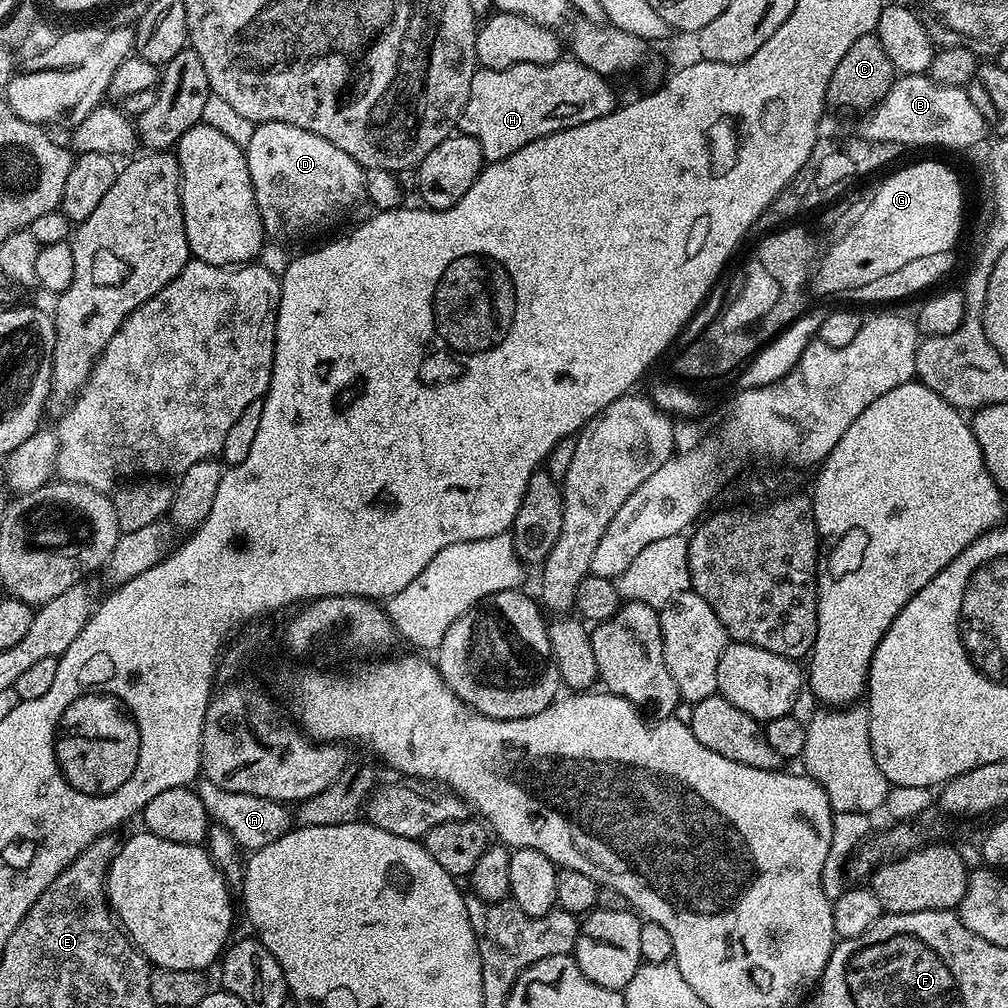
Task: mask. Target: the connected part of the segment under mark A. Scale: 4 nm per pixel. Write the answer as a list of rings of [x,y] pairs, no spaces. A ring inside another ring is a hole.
[[[201,779],[195,785],[194,791],[198,798],[202,798],[202,806],[206,806],[209,821],[222,825],[241,849],[255,850],[262,846],[270,846],[270,842],[278,842],[278,838],[285,836],[294,827],[293,809],[279,800],[258,798],[254,794],[238,794],[234,790],[222,790],[222,786],[214,786],[214,782],[205,779]]]

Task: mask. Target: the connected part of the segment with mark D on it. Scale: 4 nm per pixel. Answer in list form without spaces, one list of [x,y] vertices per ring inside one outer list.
[[[289,123],[259,124],[245,156],[264,231],[273,239],[300,236],[365,201],[361,165],[312,131]]]

